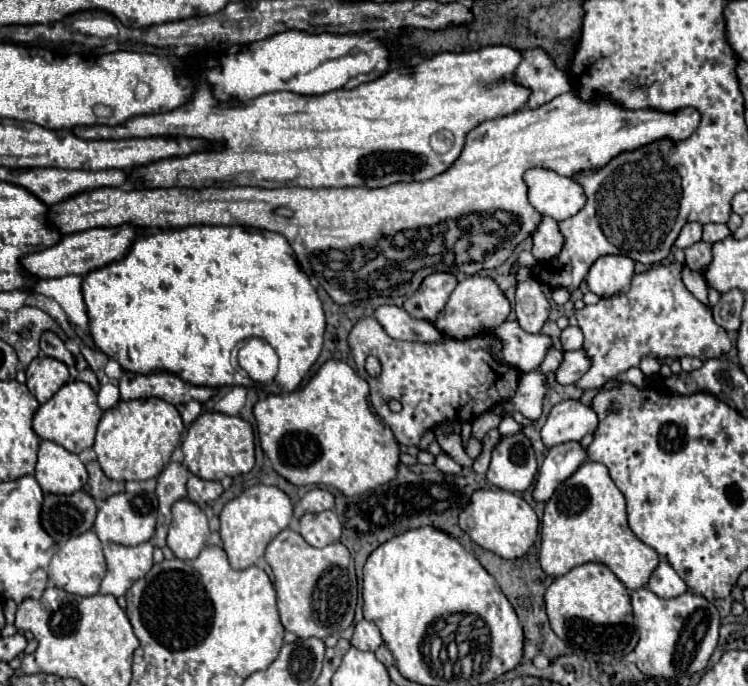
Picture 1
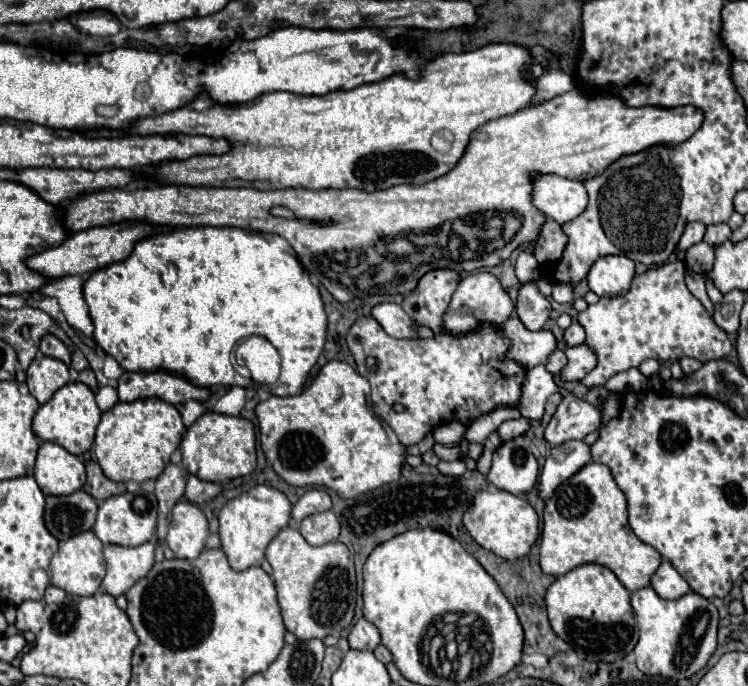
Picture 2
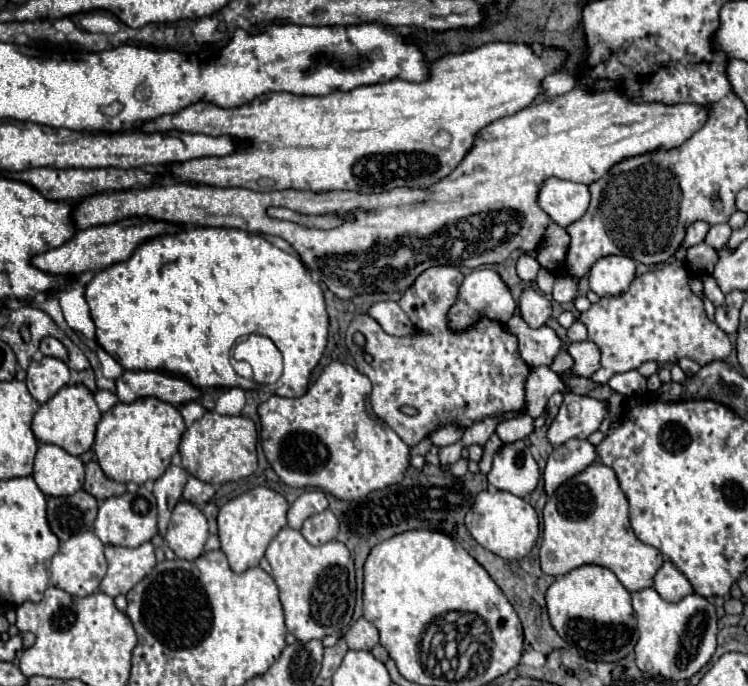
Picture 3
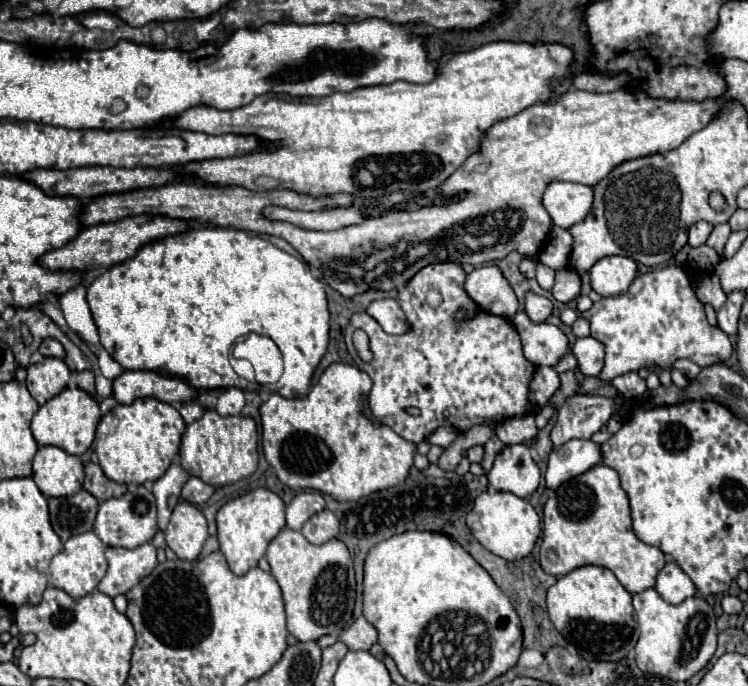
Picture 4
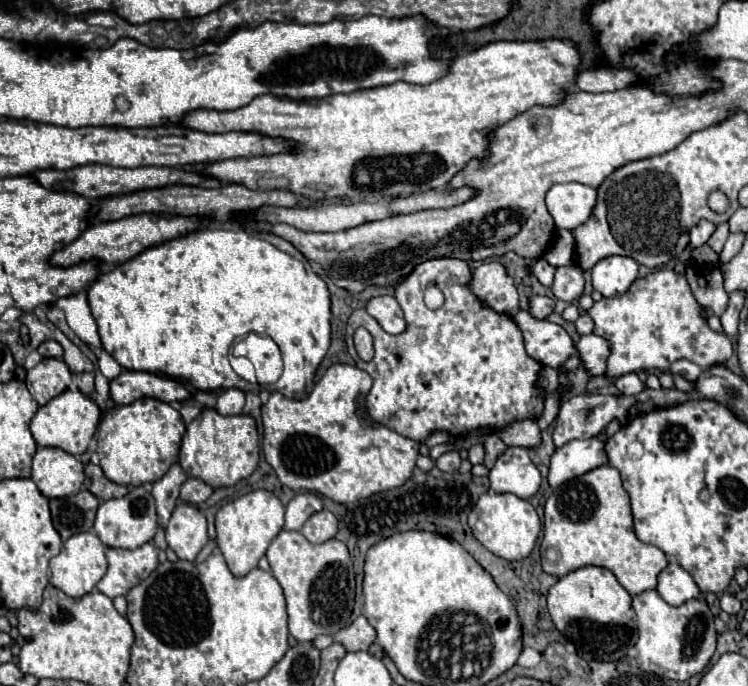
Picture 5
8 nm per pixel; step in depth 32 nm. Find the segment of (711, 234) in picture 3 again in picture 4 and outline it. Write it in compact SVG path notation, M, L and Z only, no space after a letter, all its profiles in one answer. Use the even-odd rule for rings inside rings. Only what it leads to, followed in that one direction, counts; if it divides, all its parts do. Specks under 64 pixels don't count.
M718 224L718 226L714 226L714 228L712 228L712 232L710 232L710 236L708 236L706 244L708 244L708 246L712 246L718 254L722 254L722 250L724 250L724 244L726 244L728 236L730 236L730 226L728 226L728 224Z

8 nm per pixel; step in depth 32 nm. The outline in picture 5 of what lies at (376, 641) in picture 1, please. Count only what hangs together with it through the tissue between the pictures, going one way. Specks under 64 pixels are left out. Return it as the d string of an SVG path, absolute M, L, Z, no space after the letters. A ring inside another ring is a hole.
M358 616L348 628L342 628L334 636L334 640L344 644L348 652L368 650L370 644L376 640L376 630L370 626L370 622L364 616Z

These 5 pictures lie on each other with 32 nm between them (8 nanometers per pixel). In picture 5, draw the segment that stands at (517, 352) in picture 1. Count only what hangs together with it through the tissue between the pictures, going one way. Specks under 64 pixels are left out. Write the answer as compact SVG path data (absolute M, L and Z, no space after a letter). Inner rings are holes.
M520 310L514 316L514 322L524 336L528 356L536 362L542 362L550 368L558 368L568 356L576 356L574 342L562 326L548 320L536 320L526 310Z

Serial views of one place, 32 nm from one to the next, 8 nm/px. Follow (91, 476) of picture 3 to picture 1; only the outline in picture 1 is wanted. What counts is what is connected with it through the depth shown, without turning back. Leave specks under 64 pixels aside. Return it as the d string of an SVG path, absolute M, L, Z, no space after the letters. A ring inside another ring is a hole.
M96 460L94 462L88 462L86 468L88 468L88 482L84 486L84 492L88 492L92 498L106 500L108 496L114 496L114 494L124 492L124 482L118 482L118 480L108 478L102 472L102 468L100 468L100 464Z

